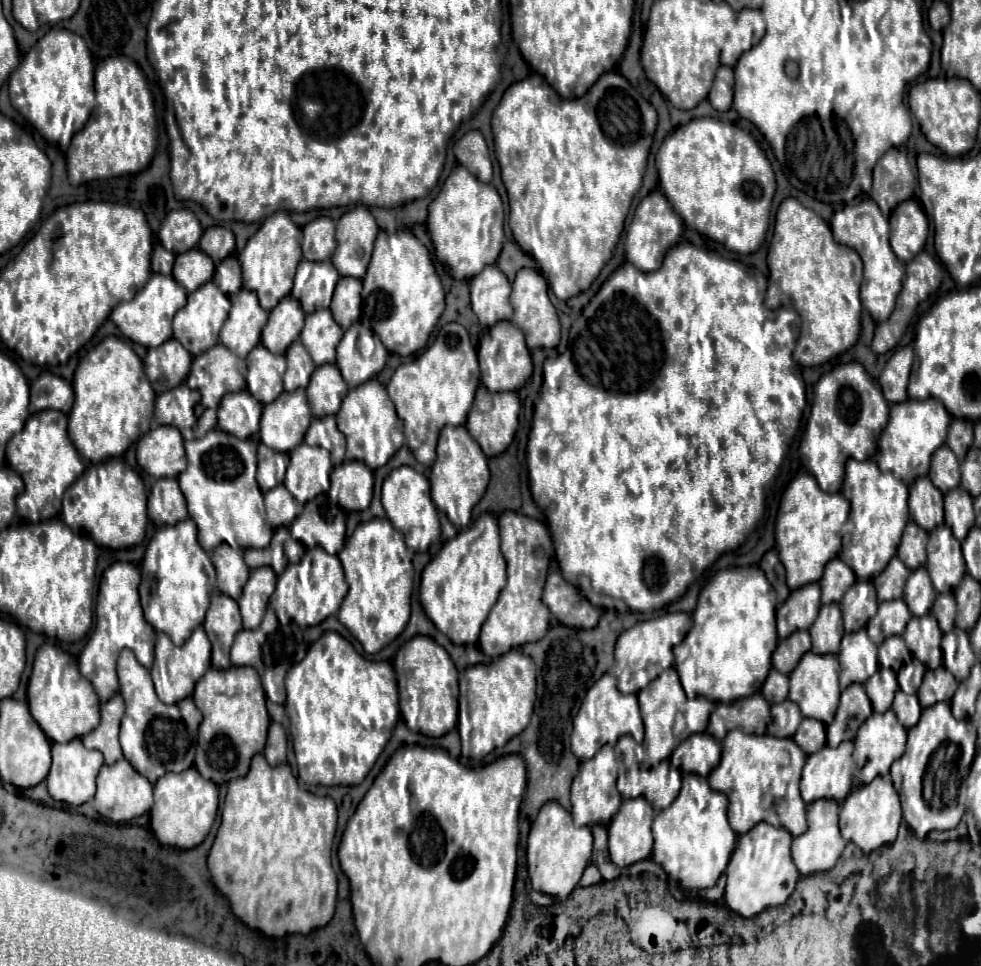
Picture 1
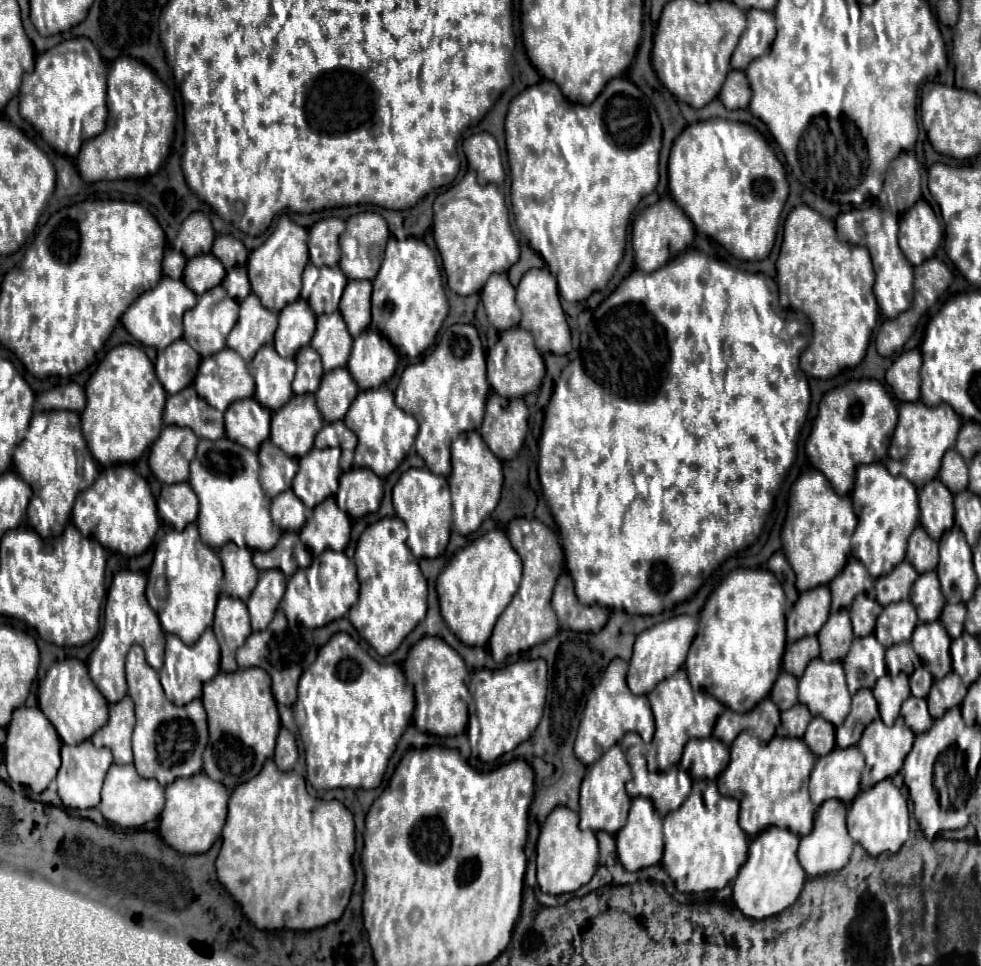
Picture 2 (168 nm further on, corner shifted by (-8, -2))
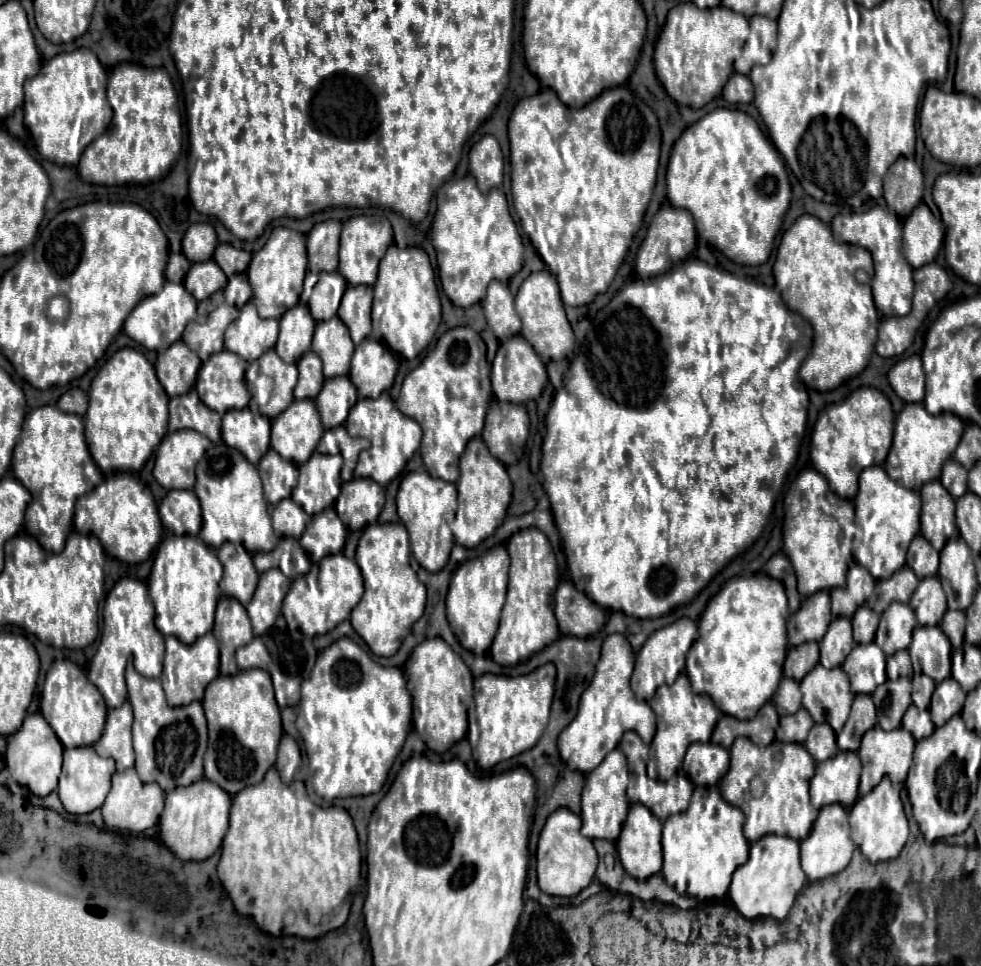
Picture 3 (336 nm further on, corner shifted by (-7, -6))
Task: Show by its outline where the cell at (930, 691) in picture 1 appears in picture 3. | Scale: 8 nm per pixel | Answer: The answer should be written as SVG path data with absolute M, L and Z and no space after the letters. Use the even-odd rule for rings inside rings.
M953 677L937 683L931 705L929 705L931 721L937 727L945 725L953 715L961 713L963 703L965 703L965 691L961 689L961 685Z

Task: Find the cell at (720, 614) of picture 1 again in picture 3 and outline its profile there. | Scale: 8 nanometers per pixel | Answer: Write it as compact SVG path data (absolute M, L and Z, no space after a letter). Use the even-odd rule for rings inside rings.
M769 575L733 577L715 595L703 611L698 622L698 638L686 655L685 672L696 694L711 695L715 705L737 719L751 719L771 699L783 676L787 653L786 620L789 616L788 600L781 581Z

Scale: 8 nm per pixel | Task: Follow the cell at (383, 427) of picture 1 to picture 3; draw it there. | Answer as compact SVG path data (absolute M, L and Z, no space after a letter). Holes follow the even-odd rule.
M383 393L379 399L359 399L355 403L355 409L351 409L347 417L345 429L347 433L351 433L351 437L365 437L371 443L371 447L359 455L355 475L371 477L373 481L379 481L379 485L383 487L401 473L401 469L405 467L405 463L411 459L411 455L417 451L421 443L419 425L411 421L407 415L399 413L389 393Z

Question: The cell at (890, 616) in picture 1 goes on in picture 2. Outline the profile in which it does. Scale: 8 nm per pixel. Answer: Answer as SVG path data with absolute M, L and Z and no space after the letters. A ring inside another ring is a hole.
M910 601L892 603L892 605L883 607L883 611L876 621L874 635L884 647L890 647L894 643L910 641L916 623L918 623L916 609Z

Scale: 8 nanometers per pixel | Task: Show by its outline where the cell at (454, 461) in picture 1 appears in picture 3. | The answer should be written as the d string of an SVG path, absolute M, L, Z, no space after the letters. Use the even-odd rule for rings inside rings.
M473 437L467 443L459 459L459 479L455 485L457 485L459 509L455 515L457 519L451 525L451 531L459 545L475 547L501 525L507 505L511 501L511 481L505 471L505 465L501 461L495 461L495 457L491 457L481 437Z

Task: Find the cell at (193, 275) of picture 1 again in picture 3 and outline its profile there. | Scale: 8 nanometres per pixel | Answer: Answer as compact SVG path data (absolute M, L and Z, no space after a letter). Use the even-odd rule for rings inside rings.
M203 261L199 265L191 265L183 285L197 301L203 301L211 293L225 289L227 277L219 265L215 265L215 261Z

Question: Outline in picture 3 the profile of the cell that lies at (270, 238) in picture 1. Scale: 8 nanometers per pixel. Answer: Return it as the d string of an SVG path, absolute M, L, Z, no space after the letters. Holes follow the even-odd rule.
M287 227L273 229L269 241L265 243L261 251L253 255L249 269L247 269L247 277L253 287L253 303L257 305L259 315L279 319L287 309L295 307L303 291L305 273L307 273L305 235Z

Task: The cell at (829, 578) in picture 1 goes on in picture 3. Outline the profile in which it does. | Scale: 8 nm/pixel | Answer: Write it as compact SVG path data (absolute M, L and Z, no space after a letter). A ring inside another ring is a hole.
M853 563L847 573L847 585L831 589L831 613L833 617L853 617L855 609L864 605L874 592L876 580L869 571Z

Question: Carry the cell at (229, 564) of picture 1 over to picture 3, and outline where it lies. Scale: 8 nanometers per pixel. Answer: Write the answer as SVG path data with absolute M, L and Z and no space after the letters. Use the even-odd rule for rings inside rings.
M223 543L217 551L217 557L223 566L220 582L222 594L237 599L241 605L247 605L259 581L259 573L253 567L251 555L247 551L239 551L233 543Z

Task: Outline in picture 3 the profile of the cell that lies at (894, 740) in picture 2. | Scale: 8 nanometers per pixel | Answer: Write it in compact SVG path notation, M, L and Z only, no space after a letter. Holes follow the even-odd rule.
M879 727L869 729L863 735L861 747L859 747L859 759L863 763L863 773L861 773L861 785L859 785L859 793L867 795L875 785L879 785L879 781L883 777L889 777L893 785L901 785L907 777L907 771L911 767L911 757L913 757L913 749L915 749L915 739L911 737L911 733L907 733L903 727L893 729L893 731L883 731Z

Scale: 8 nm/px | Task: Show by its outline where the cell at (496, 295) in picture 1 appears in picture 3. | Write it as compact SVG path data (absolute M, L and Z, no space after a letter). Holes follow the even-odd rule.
M491 281L481 305L483 305L487 325L497 335L499 341L505 341L519 333L521 321L519 315L515 313L513 295L505 283Z

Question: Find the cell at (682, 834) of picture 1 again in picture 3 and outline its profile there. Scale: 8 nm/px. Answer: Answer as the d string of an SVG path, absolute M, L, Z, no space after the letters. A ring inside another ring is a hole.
M695 787L687 811L663 823L663 877L679 893L697 899L723 897L731 877L749 857L749 841L743 835L743 811L723 801L717 787Z

